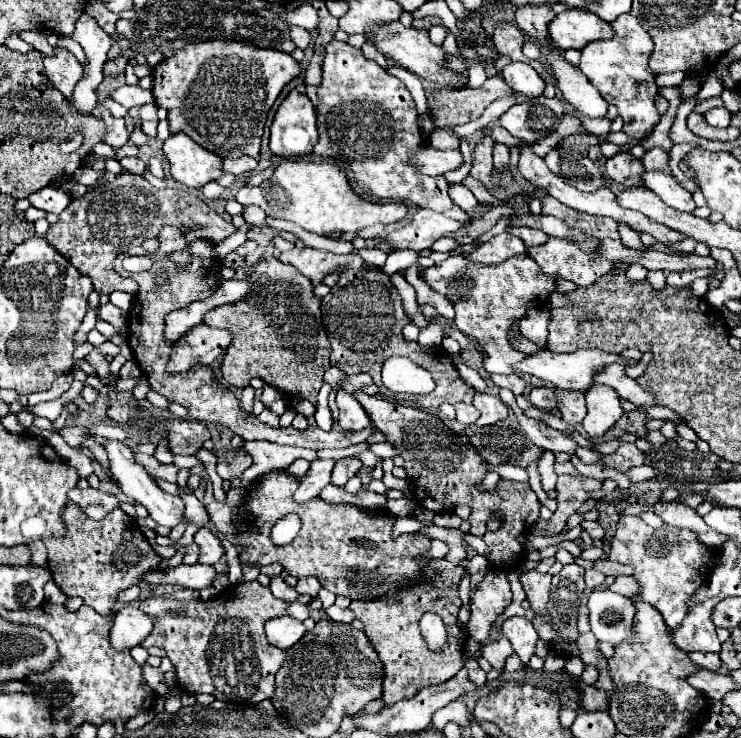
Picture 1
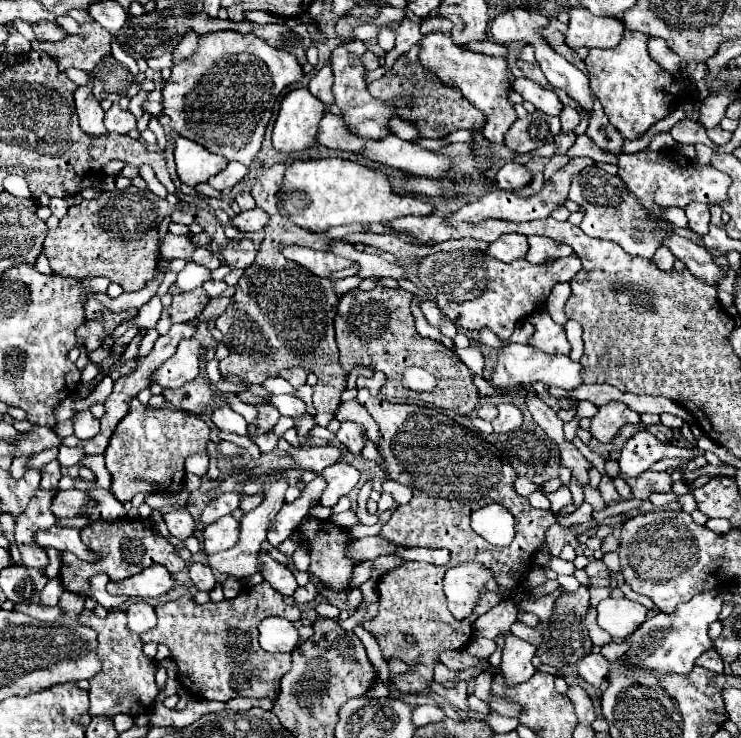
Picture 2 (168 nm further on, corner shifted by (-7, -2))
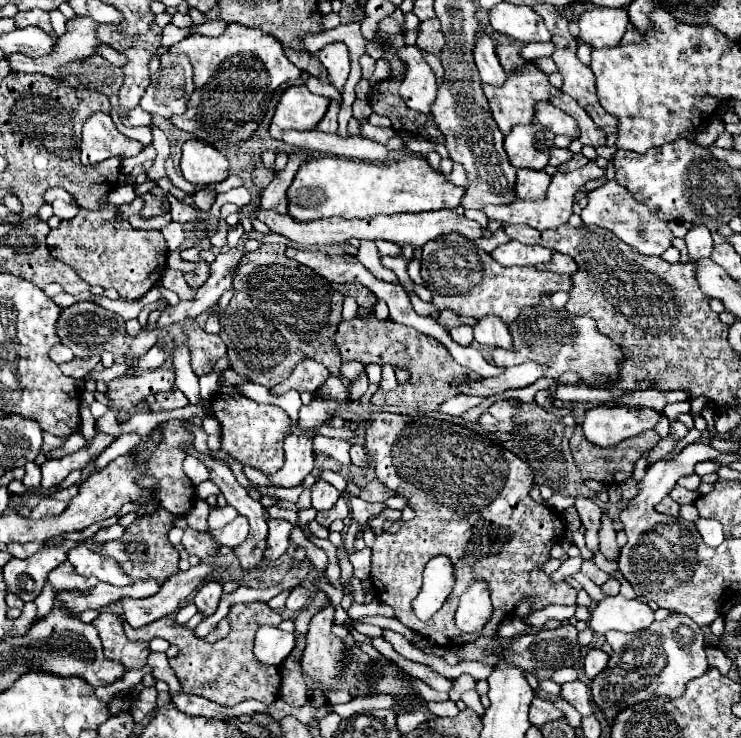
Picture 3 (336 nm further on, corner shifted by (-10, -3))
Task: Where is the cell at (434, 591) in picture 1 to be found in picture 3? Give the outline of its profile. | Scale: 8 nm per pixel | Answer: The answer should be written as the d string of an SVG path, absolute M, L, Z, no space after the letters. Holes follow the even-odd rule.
M374 413L372 421L364 423L366 427L366 449L376 467L378 479L392 489L396 495L408 499L408 505L416 511L416 519L402 523L398 533L382 533L376 535L372 545L372 585L376 595L382 603L390 605L396 611L396 617L418 631L422 637L432 639L440 647L456 647L468 641L476 641L476 635L466 635L458 631L454 625L456 601L464 589L474 579L484 579L490 587L490 597L494 603L494 617L490 623L480 631L480 637L496 637L498 627L504 617L512 615L514 609L522 601L532 601L532 611L538 611L546 605L574 605L576 603L576 589L568 583L552 583L550 575L540 571L540 565L550 559L550 549L556 541L562 541L566 527L555 511L550 511L546 505L536 503L528 493L534 485L534 473L528 463L516 457L512 451L500 447L498 443L490 441L488 437L478 435L472 429L450 425L438 419L428 417L406 417L406 415L392 415L392 413ZM446 555L454 565L456 587L452 595L446 599L442 611L438 611L430 621L420 621L412 613L412 599L418 595L422 585L422 569L432 557Z

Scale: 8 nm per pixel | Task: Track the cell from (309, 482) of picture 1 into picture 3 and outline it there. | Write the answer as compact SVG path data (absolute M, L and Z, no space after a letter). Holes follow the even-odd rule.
M270 519L268 521L268 557L264 555L264 561L276 561L282 553L288 549L288 535L292 531L292 525L284 519Z

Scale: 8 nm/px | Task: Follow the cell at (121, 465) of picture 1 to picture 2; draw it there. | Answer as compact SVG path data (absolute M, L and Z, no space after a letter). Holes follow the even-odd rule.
M187 508L171 510L171 512L163 514L163 520L167 524L167 530L179 540L183 540L195 532L195 522L193 522L191 514L187 512Z

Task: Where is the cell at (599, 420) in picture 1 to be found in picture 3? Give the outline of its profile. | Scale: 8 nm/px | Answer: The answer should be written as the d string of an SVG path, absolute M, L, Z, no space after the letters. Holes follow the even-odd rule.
M600 405L586 411L582 431L590 443L598 447L612 447L624 439L636 437L648 429L654 429L660 417L662 413L650 407Z

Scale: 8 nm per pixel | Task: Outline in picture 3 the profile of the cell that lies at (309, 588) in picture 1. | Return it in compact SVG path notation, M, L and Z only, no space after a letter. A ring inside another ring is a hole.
M298 587L286 599L286 609L288 611L300 611L300 609L306 607L306 601L308 601L308 589L306 587Z

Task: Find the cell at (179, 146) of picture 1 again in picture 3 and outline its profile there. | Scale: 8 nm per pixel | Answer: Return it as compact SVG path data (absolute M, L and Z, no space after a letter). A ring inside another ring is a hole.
M190 139L182 145L182 175L188 183L220 183L228 177L228 159L202 139Z

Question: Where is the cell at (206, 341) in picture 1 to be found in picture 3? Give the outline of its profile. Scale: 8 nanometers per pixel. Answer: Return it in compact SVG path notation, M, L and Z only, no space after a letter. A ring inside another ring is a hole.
M160 367L154 371L146 371L138 377L118 377L112 379L104 391L104 395L110 399L110 409L126 411L130 413L144 397L170 391L174 387L174 371Z

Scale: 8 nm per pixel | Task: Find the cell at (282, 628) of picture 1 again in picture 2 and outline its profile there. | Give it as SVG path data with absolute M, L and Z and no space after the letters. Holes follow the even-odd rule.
M265 618L259 624L259 644L267 652L293 652L299 642L299 632L285 618Z

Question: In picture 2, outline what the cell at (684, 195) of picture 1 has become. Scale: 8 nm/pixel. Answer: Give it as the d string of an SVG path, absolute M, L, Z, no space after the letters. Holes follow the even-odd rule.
M695 202L695 204L685 206L685 214L689 218L689 228L695 234L703 236L707 232L707 226L709 226L709 206Z

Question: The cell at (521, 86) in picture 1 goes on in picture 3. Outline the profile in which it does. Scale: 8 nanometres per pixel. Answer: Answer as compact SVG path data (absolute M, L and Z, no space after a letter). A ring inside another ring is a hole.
M538 103L536 105L536 121L542 123L554 135L566 135L572 141L580 137L578 123L570 115L566 115L564 111L556 109L552 103Z

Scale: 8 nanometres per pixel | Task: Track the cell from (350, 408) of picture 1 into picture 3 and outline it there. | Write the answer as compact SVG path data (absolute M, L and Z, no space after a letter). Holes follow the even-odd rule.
M352 445L352 449L350 449L350 459L352 459L352 463L354 463L356 467L360 467L360 469L370 467L370 459L368 459L368 455L366 455L366 451L364 451L362 445Z

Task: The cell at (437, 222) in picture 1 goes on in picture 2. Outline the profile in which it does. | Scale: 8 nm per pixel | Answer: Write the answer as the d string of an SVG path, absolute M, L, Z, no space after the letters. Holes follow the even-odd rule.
M573 158L573 160L569 160L561 170L557 170L549 182L545 182L545 186L543 186L543 190L541 190L539 194L535 194L535 196L531 196L531 198L521 198L521 196L517 196L515 192L503 192L503 190L489 192L489 194L477 198L475 202L469 202L469 204L461 206L457 212L445 216L445 222L447 222L447 224L457 224L457 222L479 224L479 222L489 220L489 218L501 218L501 220L511 220L511 222L527 222L527 220L547 218L557 204L563 204L563 202L565 202L573 174L581 172L585 166L591 166L591 164L593 164L593 160L589 160L589 158Z

